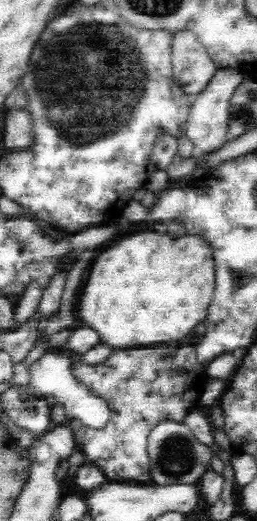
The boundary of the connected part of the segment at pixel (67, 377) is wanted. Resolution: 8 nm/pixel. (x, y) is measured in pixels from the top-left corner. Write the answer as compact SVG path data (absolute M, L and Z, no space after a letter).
M46 347L40 359L27 367L30 381L25 393L32 397L50 400L51 403L62 404L67 421L76 418L90 429L104 429L111 418L108 402L104 398L96 397L86 387L86 384L77 380L72 373L72 364L78 357L80 355L70 350L64 350L62 347Z

